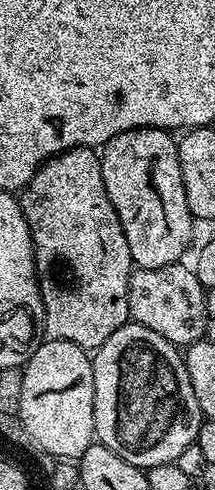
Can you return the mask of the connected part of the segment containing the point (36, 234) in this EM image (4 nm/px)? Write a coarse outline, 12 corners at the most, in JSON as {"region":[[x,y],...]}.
{"region":[[97,149],[51,156],[36,212],[44,332],[85,350],[129,323],[130,246]]}

